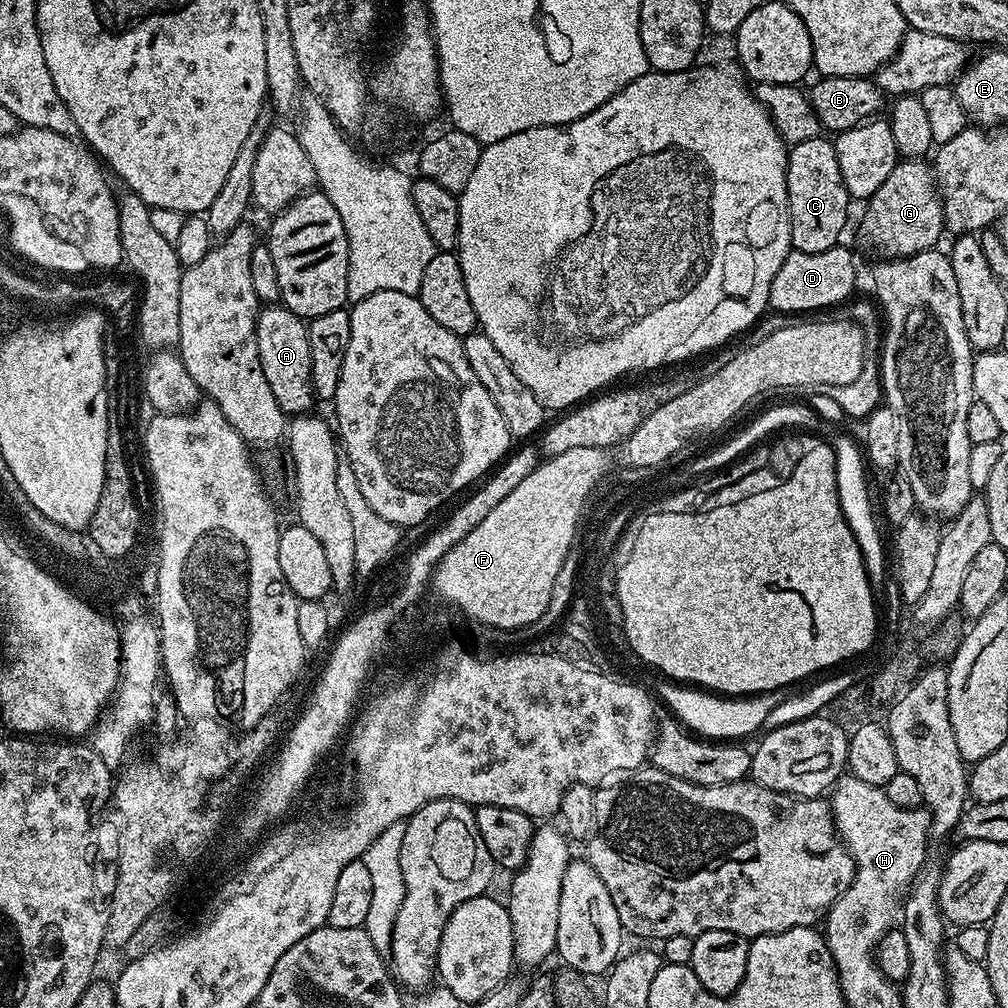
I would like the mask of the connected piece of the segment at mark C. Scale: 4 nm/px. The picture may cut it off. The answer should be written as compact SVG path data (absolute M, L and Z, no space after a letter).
M821 134L814 138L806 138L806 142L798 142L788 148L788 213L790 214L790 230L792 246L797 252L818 254L822 250L830 250L841 243L840 235L848 224L848 204L850 197L838 168L838 154L835 143L827 135Z

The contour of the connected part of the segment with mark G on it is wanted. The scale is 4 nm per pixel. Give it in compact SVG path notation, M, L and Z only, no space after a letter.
M901 159L890 170L890 178L878 186L878 190L866 201L864 217L860 220L860 240L868 248L873 248L884 258L913 256L919 252L931 252L937 247L940 235L945 235L944 202L936 182L933 165L927 159Z

